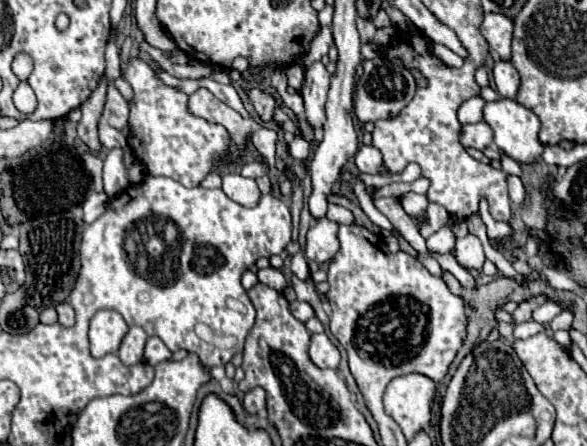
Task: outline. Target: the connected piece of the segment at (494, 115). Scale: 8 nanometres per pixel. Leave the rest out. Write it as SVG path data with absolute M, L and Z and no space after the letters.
M501 98L497 102L487 102L487 106L483 110L483 116L485 116L485 122L491 126L491 130L495 134L497 148L503 154L507 154L509 158L513 158L519 164L535 164L541 158L545 146L537 138L537 134L539 134L539 118L531 110L523 108L515 100Z

